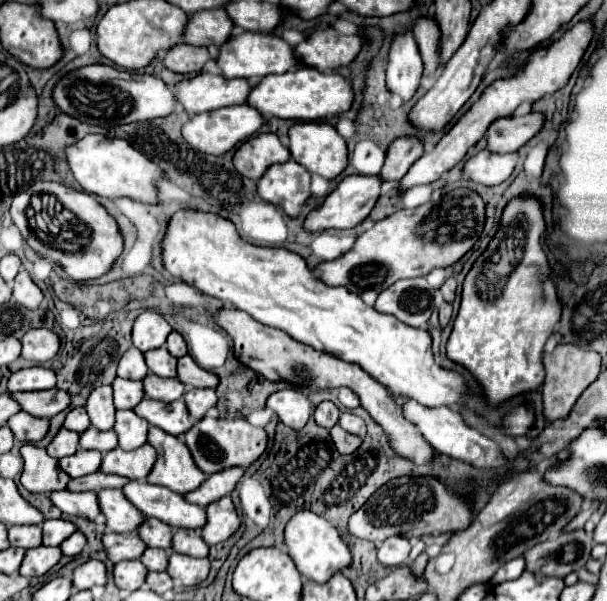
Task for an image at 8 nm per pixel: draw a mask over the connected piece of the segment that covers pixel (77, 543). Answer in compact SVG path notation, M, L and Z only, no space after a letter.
M74 531L66 541L62 541L60 549L62 549L62 555L78 555L84 545L86 545L86 537L80 531Z

